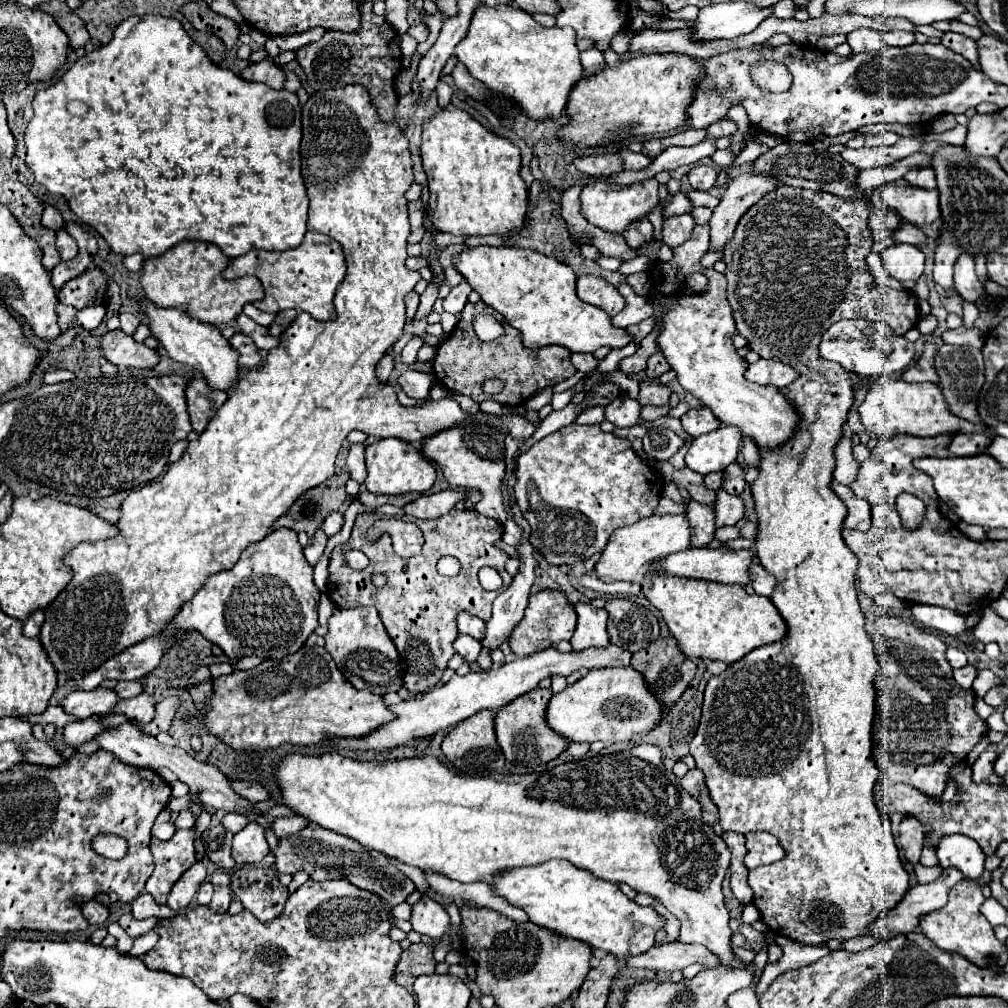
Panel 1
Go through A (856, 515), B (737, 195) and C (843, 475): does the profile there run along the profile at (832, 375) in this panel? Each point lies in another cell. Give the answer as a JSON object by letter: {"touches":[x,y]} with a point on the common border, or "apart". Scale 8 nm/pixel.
{"A":{"touches":[841,501]},"B":{"touches":[744,213]},"C":{"touches":[834,453]}}

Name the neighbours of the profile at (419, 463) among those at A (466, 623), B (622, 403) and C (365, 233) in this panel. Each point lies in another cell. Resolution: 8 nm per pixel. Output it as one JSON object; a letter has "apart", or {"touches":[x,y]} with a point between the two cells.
{"A":"apart","B":"apart","C":{"touches":[393,437]}}

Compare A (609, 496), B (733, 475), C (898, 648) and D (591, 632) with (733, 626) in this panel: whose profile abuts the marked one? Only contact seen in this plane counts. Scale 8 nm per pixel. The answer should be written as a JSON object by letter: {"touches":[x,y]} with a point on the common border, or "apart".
{"A":"apart","B":"apart","C":"apart","D":"apart"}

